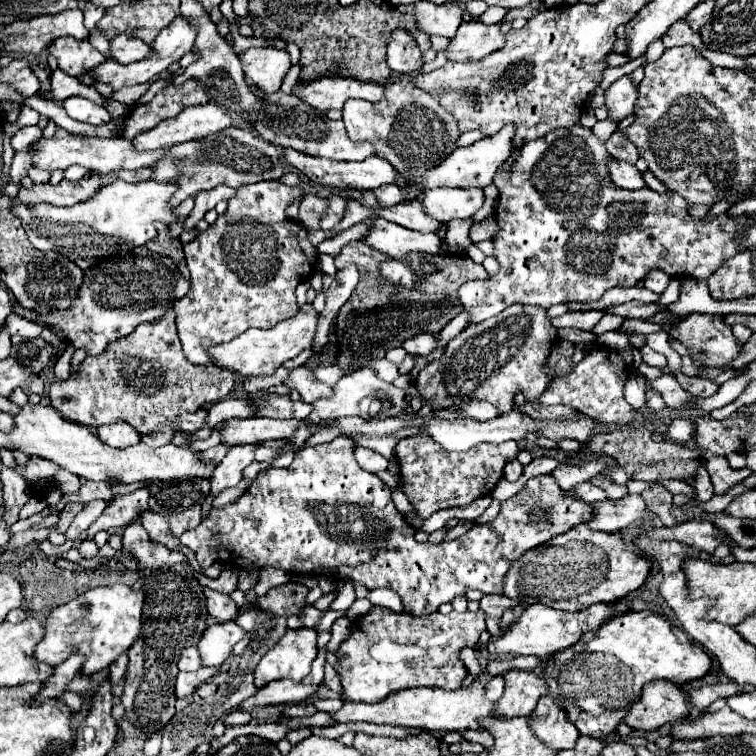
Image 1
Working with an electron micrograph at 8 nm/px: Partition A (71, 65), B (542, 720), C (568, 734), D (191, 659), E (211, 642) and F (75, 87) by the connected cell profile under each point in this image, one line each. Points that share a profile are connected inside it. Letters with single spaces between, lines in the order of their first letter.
A
B C
D
E
F

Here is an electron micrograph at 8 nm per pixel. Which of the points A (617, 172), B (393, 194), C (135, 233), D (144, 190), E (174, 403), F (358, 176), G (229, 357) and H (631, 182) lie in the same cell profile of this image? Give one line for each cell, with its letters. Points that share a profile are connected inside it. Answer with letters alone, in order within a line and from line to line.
A H
B
C D
E
F
G

